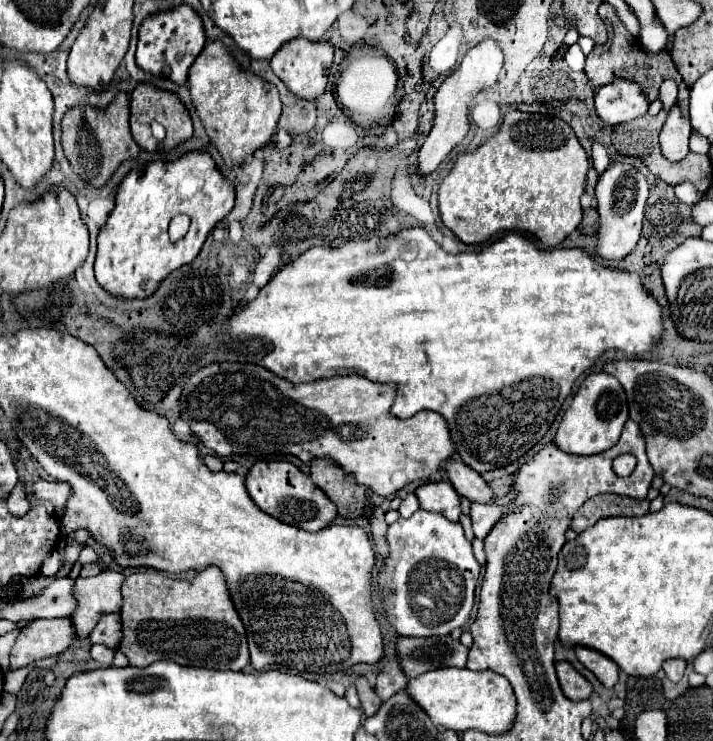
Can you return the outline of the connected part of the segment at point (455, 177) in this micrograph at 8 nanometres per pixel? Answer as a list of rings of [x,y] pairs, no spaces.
[[[509,109],[499,131],[475,153],[459,155],[455,167],[441,181],[437,191],[441,221],[467,245],[487,241],[501,231],[519,231],[535,235],[545,247],[555,247],[581,223],[583,211],[579,197],[585,191],[587,169],[587,155],[565,121],[551,115],[533,115]]]

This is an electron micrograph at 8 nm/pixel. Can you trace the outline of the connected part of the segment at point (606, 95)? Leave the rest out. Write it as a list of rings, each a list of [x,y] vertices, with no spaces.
[[[617,79],[617,83],[601,87],[595,91],[595,95],[595,111],[607,125],[633,121],[645,115],[649,109],[645,93],[637,87],[637,83],[629,83],[625,79]]]

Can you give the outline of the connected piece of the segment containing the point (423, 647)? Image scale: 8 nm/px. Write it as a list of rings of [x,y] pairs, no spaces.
[[[451,635],[441,639],[399,637],[395,643],[395,657],[409,679],[439,667],[465,667],[467,653],[469,649]]]

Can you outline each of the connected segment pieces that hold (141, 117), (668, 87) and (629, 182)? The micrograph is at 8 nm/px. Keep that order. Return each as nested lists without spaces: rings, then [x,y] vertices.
[[[141,83],[135,87],[135,91],[131,93],[131,133],[133,133],[133,139],[135,143],[141,147],[141,149],[147,149],[147,151],[155,151],[157,145],[155,145],[155,137],[151,133],[151,121],[157,121],[165,127],[167,131],[167,137],[163,141],[165,149],[173,149],[177,143],[181,141],[187,141],[191,135],[193,135],[193,125],[191,125],[191,117],[185,109],[185,105],[181,103],[181,99],[175,95],[175,93],[169,93],[169,91],[163,91],[163,89],[157,89],[153,85],[147,85],[147,83]]]
[[[665,79],[661,89],[659,89],[659,99],[663,103],[663,111],[669,113],[671,107],[675,105],[675,99],[677,99],[677,83],[673,79]]]
[[[611,163],[605,175],[597,183],[597,255],[607,261],[625,259],[637,245],[641,237],[641,221],[645,215],[645,203],[649,195],[649,185],[641,171],[627,163]]]

